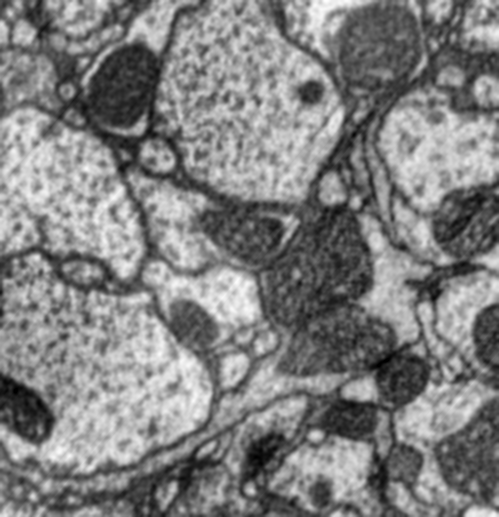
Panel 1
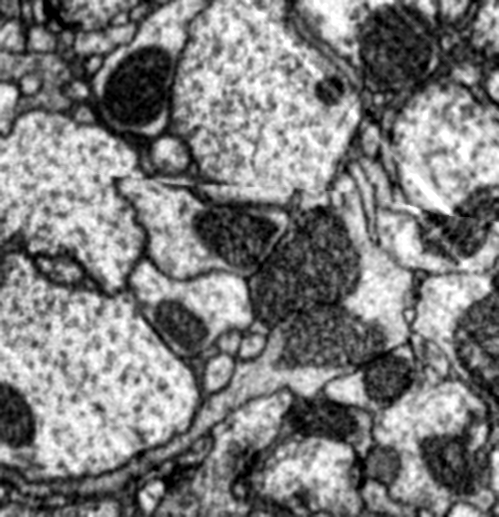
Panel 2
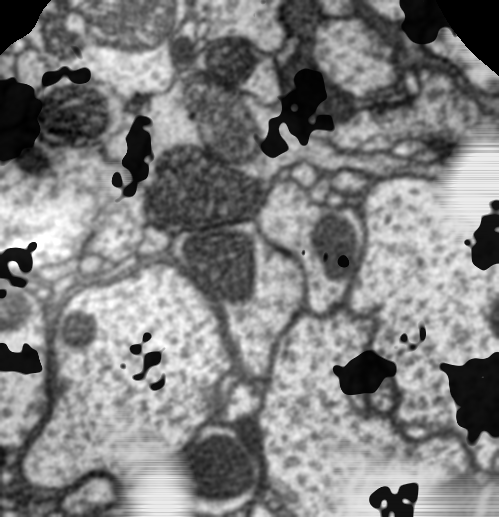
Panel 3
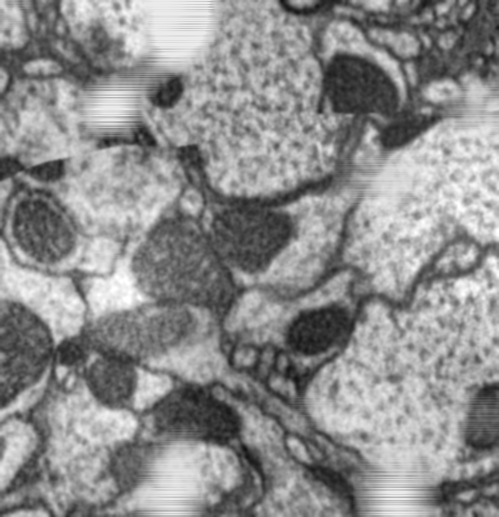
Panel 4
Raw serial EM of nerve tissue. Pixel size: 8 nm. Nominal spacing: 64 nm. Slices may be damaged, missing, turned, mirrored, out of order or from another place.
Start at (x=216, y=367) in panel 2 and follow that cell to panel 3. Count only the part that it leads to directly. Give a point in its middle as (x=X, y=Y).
(x=347, y=181)

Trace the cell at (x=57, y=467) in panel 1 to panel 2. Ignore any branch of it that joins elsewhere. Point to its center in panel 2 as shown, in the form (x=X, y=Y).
(x=63, y=383)

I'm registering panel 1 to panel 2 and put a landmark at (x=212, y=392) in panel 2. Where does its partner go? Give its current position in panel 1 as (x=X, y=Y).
(x=228, y=392)

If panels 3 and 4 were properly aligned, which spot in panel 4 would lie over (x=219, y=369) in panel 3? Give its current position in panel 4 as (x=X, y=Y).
(x=328, y=158)

